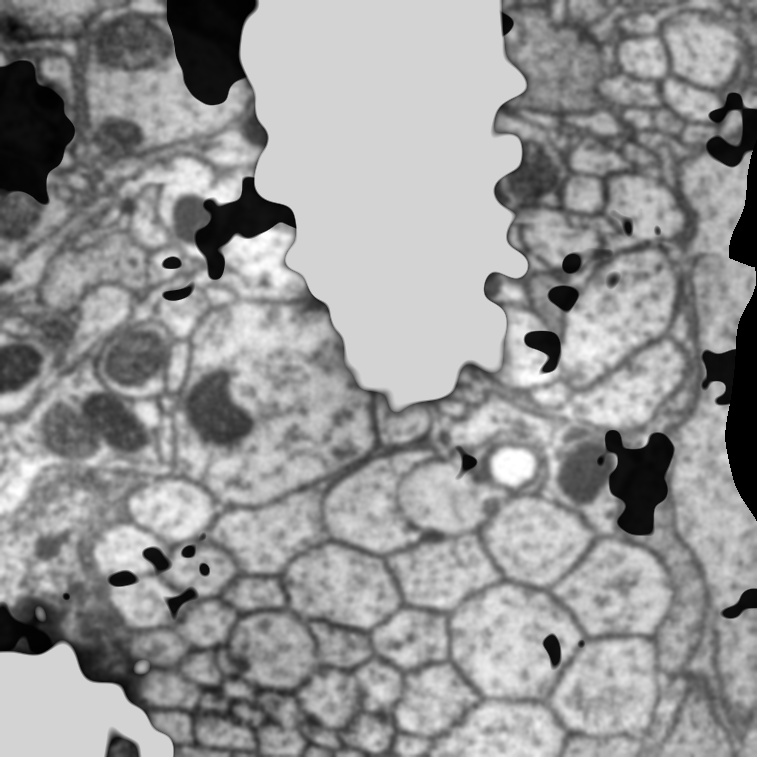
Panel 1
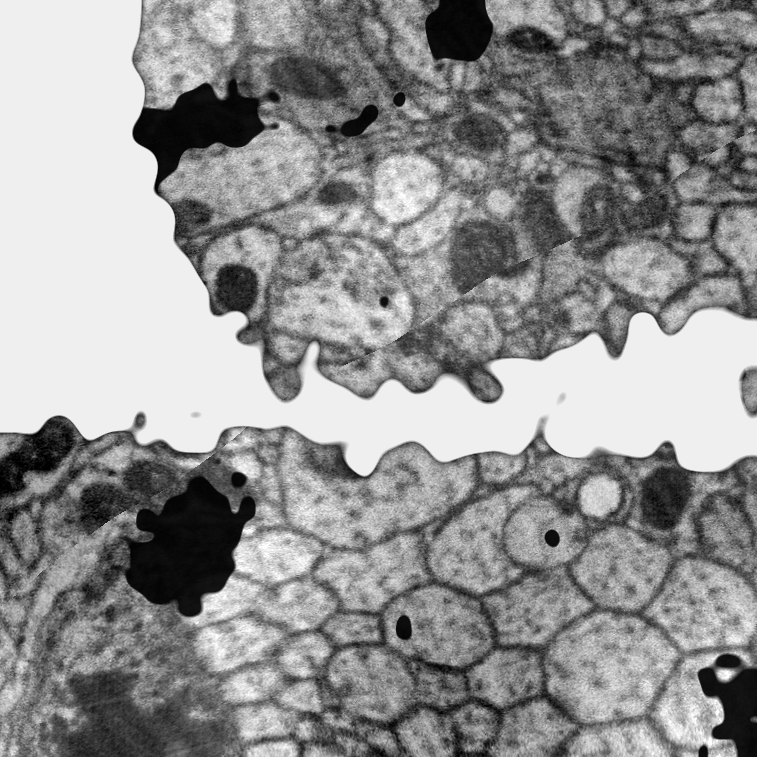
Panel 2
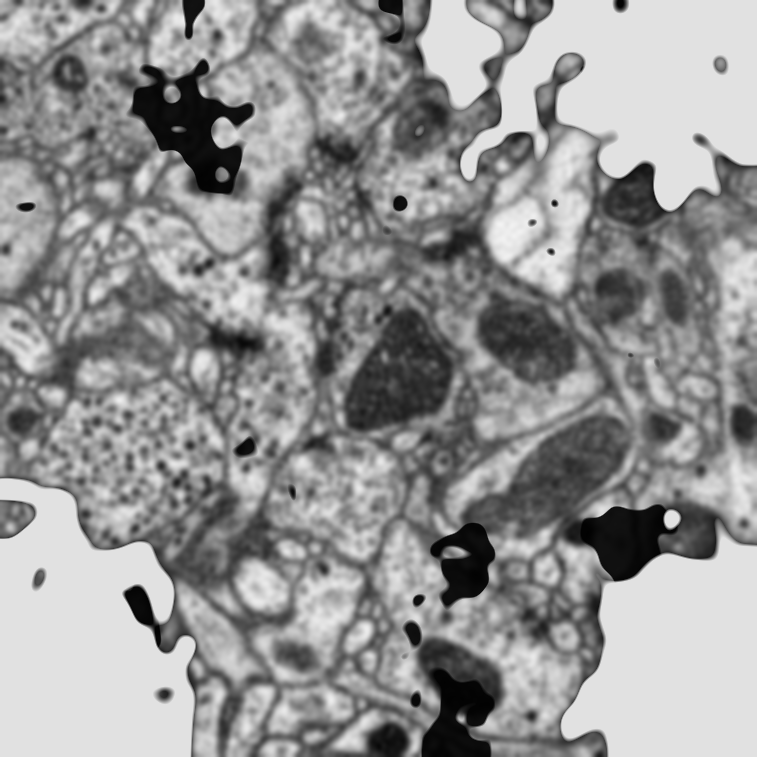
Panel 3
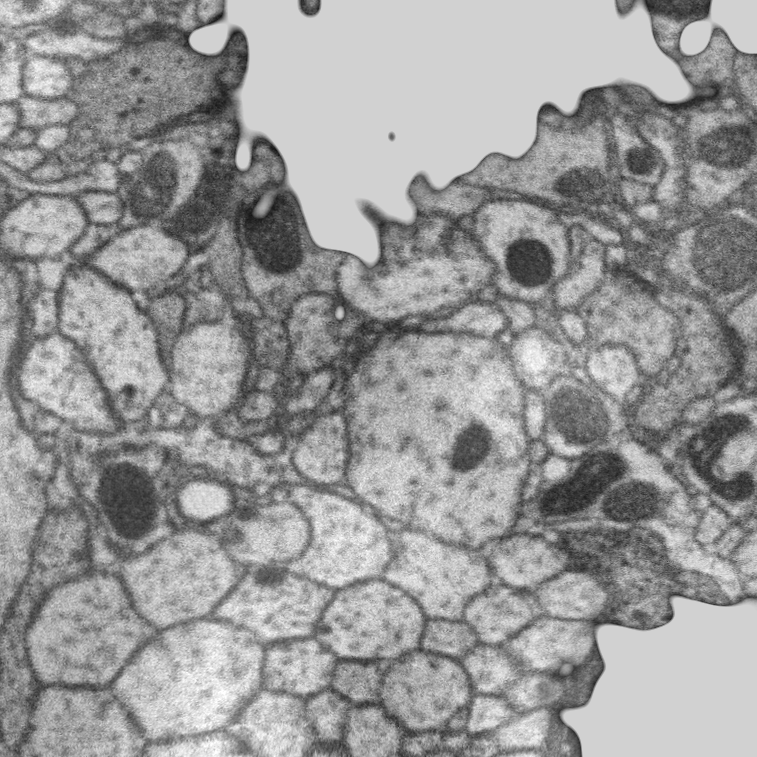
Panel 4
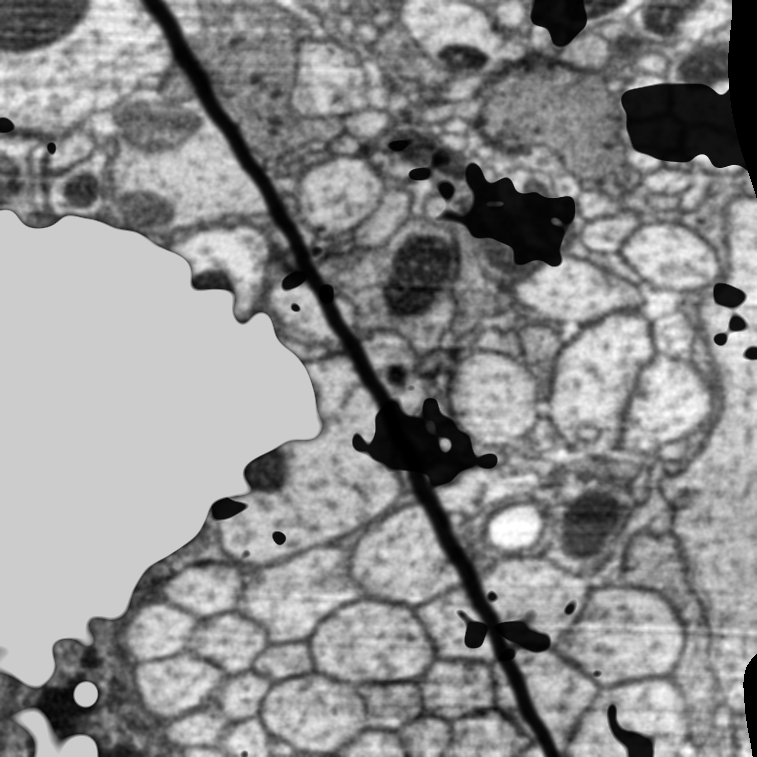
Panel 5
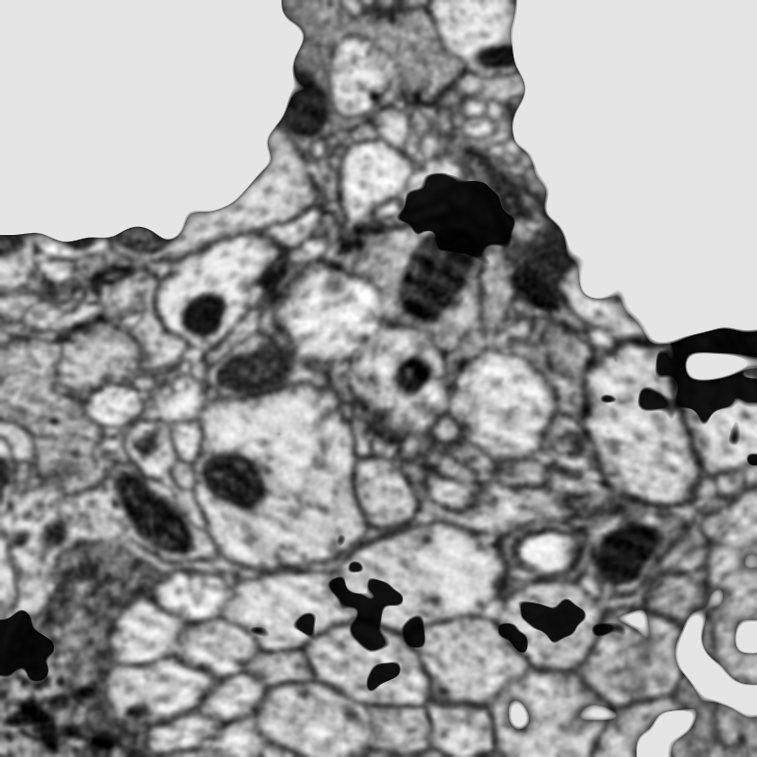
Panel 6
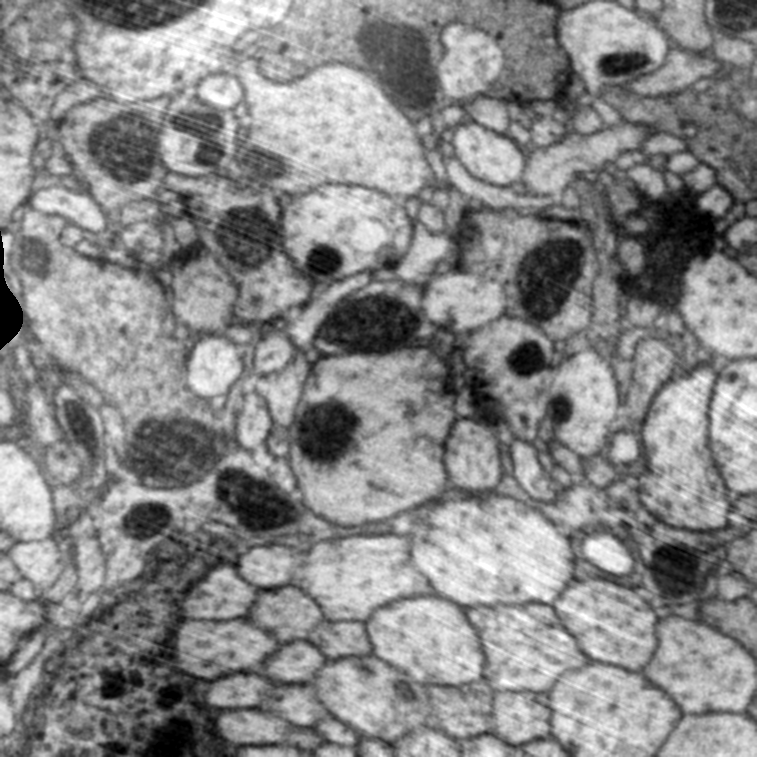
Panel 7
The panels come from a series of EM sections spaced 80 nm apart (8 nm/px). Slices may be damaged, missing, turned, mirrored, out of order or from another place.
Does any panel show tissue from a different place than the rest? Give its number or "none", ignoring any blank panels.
3

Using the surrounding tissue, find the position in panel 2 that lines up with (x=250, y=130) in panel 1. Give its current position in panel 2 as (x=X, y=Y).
(x=311, y=200)

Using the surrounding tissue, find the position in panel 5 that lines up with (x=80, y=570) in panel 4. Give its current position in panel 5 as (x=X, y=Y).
(x=634, y=578)

